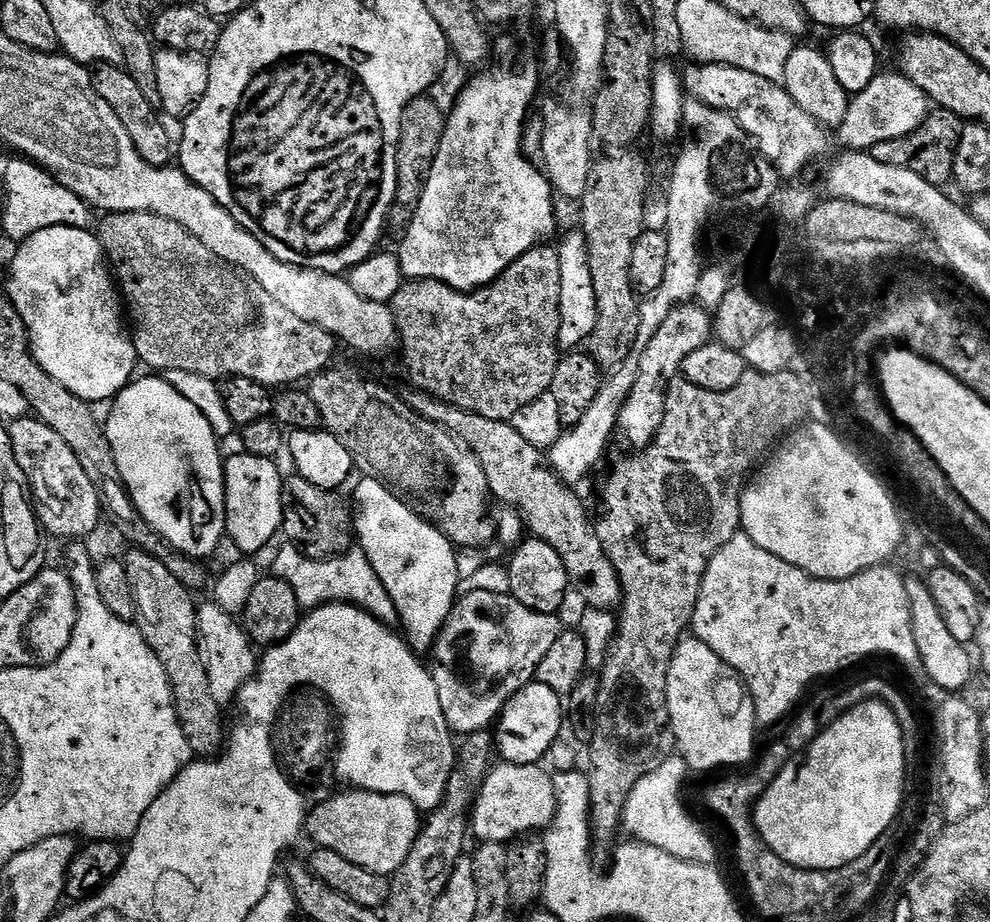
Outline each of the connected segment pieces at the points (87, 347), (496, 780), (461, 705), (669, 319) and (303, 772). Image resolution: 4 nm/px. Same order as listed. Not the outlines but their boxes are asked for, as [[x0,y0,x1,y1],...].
[[6,226,138,402],[470,763,556,845],[430,590,562,733],[618,302,714,450],[268,680,348,792]]

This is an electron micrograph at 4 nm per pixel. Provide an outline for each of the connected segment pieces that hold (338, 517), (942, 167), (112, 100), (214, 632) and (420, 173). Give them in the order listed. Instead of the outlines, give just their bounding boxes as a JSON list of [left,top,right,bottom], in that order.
[[282,474,354,560],[870,107,964,186],[92,64,174,167],[196,600,258,706],[390,95,446,234]]

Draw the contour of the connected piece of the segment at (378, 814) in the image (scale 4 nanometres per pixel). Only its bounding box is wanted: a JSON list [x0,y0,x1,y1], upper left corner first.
[306,790,422,877]

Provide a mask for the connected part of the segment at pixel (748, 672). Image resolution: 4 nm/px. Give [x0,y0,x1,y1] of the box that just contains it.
[690,534,924,725]

